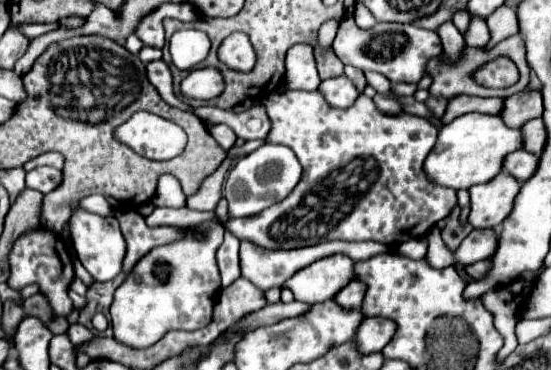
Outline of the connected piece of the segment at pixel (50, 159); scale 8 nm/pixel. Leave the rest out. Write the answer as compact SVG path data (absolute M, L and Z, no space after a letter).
M47 152L47 154L41 154L41 156L37 156L35 160L31 160L31 162L27 162L23 166L23 170L25 170L26 172L31 172L31 170L45 165L62 169L63 156L61 156L61 154L57 154L57 152Z

